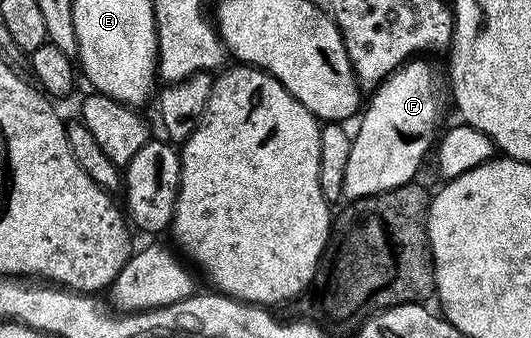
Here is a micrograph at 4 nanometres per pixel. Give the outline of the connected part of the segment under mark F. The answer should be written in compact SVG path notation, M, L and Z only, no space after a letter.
M415 56L410 59L410 61L399 66L381 86L377 87L373 91L374 96L369 97L368 106L370 102L371 110L367 112L366 115L363 113L361 115L362 123L358 126L358 131L355 129L353 131L351 140L350 140L350 151L348 152L348 169L344 172L344 192L342 193L343 199L353 200L355 198L367 198L370 194L379 194L380 192L388 192L389 190L394 190L398 186L409 186L415 181L414 178L418 174L418 169L422 166L422 161L426 158L426 153L431 153L432 147L436 142L436 135L439 133L438 125L442 122L442 109L445 108L446 102L448 106L448 82L445 77L442 78L438 75L438 70L430 62L425 62L427 59L422 56Z

